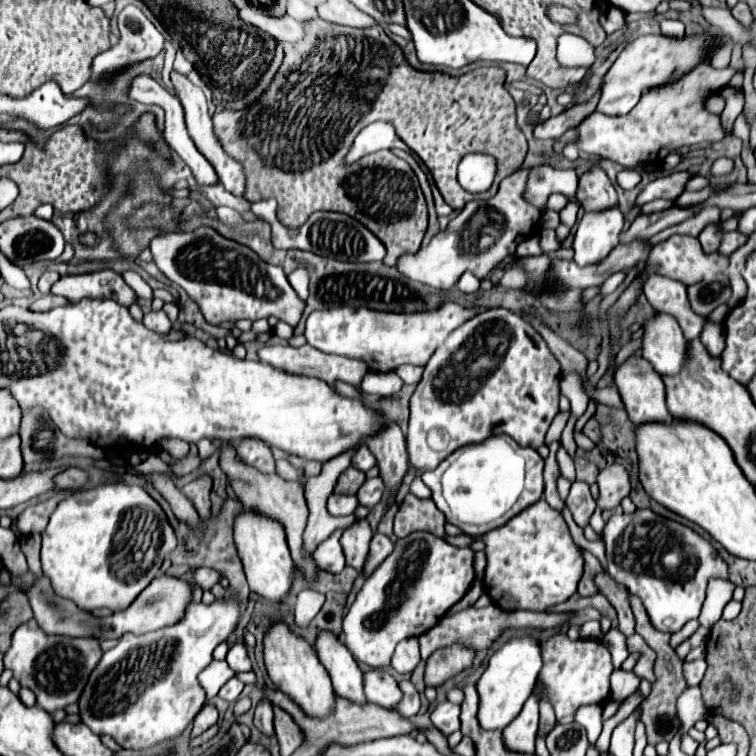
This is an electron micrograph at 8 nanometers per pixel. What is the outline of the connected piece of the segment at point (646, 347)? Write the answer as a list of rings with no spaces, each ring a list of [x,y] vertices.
[[[655,311],[643,323],[641,355],[661,375],[673,375],[681,369],[687,355],[687,339],[683,337],[675,317]]]

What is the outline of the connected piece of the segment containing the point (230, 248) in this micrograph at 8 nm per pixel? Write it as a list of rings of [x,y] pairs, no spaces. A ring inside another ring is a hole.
[[[201,227],[195,233],[173,231],[159,235],[149,243],[149,249],[155,265],[169,281],[183,287],[187,295],[199,303],[203,317],[211,325],[239,319],[257,321],[273,315],[279,321],[297,327],[303,315],[305,301],[293,293],[293,287],[281,267],[261,261],[253,251],[249,251],[249,247],[217,235],[211,227]]]

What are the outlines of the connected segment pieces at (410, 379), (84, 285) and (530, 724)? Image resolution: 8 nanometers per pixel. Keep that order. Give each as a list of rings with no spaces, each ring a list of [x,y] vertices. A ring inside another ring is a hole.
[[[401,365],[395,369],[395,373],[405,381],[405,385],[417,385],[421,381],[423,375],[423,367],[415,367],[415,365]]]
[[[97,271],[87,275],[65,275],[61,277],[51,293],[63,295],[69,303],[81,299],[113,299],[123,307],[131,307],[137,301],[135,291],[115,271]]]
[[[531,695],[521,713],[503,729],[501,739],[505,749],[515,753],[535,753],[535,735],[539,725],[539,703]]]

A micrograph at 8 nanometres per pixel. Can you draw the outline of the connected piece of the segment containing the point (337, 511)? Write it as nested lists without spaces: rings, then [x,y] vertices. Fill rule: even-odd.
[[[331,495],[327,499],[327,511],[329,515],[351,515],[357,507],[357,499],[355,495],[347,497],[347,495]]]

